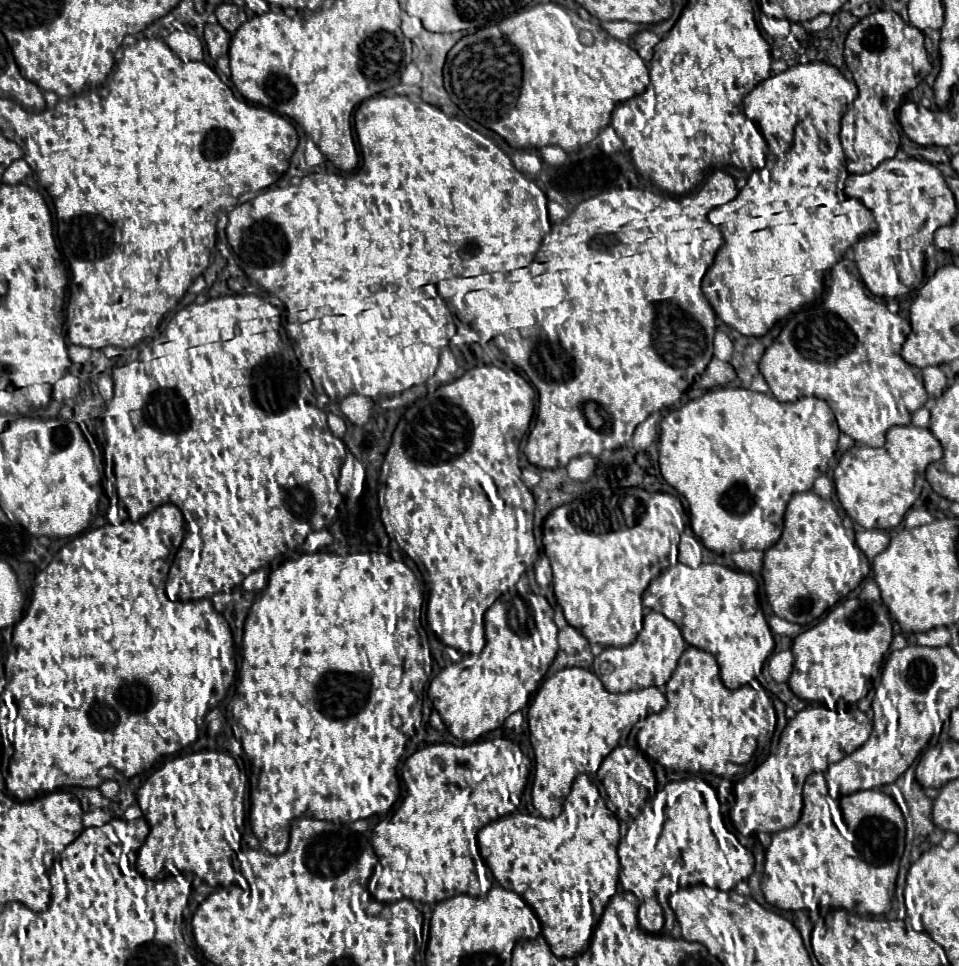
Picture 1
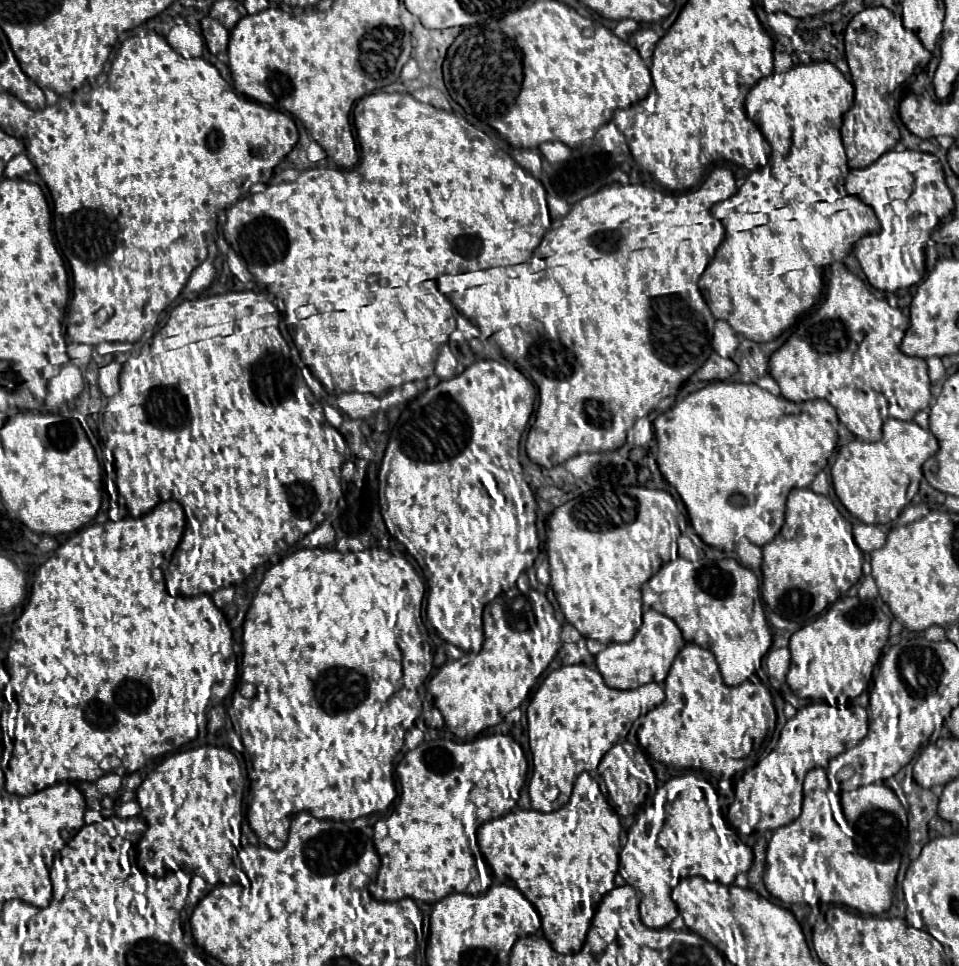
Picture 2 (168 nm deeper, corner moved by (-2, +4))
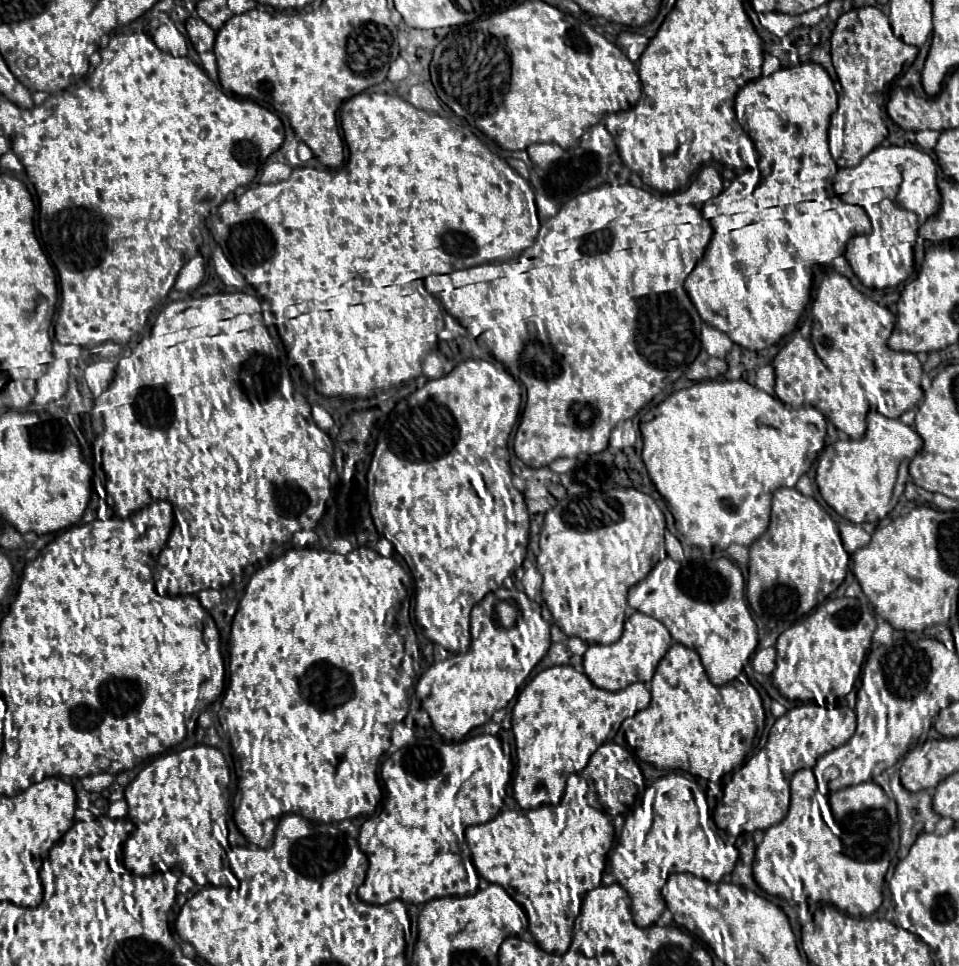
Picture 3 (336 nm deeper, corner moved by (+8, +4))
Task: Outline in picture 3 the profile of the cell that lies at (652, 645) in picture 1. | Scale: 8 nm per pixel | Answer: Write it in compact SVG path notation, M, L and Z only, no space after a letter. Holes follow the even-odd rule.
M633 612L629 620L625 620L623 636L615 644L593 644L583 654L583 666L589 680L603 690L621 690L627 688L633 682L649 682L655 674L655 668L659 660L665 656L665 652L671 648L673 638L669 630L655 618Z

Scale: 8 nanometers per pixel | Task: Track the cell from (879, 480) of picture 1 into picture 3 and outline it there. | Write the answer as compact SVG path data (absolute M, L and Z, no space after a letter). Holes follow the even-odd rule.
M879 412L867 414L867 432L861 440L837 440L831 446L825 446L819 464L817 464L817 486L823 500L843 518L863 524L863 522L879 522L883 520L897 504L899 496L905 490L905 482L909 478L909 464L915 454L923 448L921 436L907 424L899 420L891 420L881 416Z

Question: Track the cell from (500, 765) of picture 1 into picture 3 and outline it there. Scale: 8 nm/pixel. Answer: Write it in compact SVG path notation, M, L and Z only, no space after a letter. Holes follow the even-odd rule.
M483 734L483 736L470 737L469 740L461 740L461 742L443 742L443 740L429 740L427 738L427 740L419 740L413 746L405 746L405 748L397 750L395 754L391 754L383 762L383 766L381 766L381 778L383 778L383 784L385 784L385 790L387 790L387 798L385 798L385 804L383 804L383 810L381 810L379 816L372 816L370 820L367 820L361 826L361 832L359 832L359 846L361 846L361 850L369 858L369 872L367 872L365 884L362 884L357 892L363 902L369 902L369 904L387 904L391 900L403 900L403 902L409 900L413 904L423 904L423 902L429 902L429 900L441 898L441 896L465 896L474 894L477 891L480 882L478 871L476 871L477 869L473 864L472 858L469 858L471 856L462 853L459 847L464 843L464 832L468 826L489 822L503 808L503 798L505 798L507 784L511 782L511 772L514 771L514 764L511 762L511 758L503 752L501 740L514 739L511 734L507 735L505 739L499 735L489 736L489 734Z

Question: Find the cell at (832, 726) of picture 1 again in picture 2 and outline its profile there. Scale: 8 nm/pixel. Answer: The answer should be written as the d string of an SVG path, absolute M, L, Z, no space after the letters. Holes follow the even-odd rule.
M823 702L807 704L797 712L795 718L787 720L775 750L735 783L735 799L728 809L728 822L743 835L777 830L789 824L801 814L801 786L805 774L817 766L827 766L831 758L839 756L849 746L855 746L867 733L868 714L857 702L837 706L829 706ZM737 810L741 810L741 816L737 814Z

